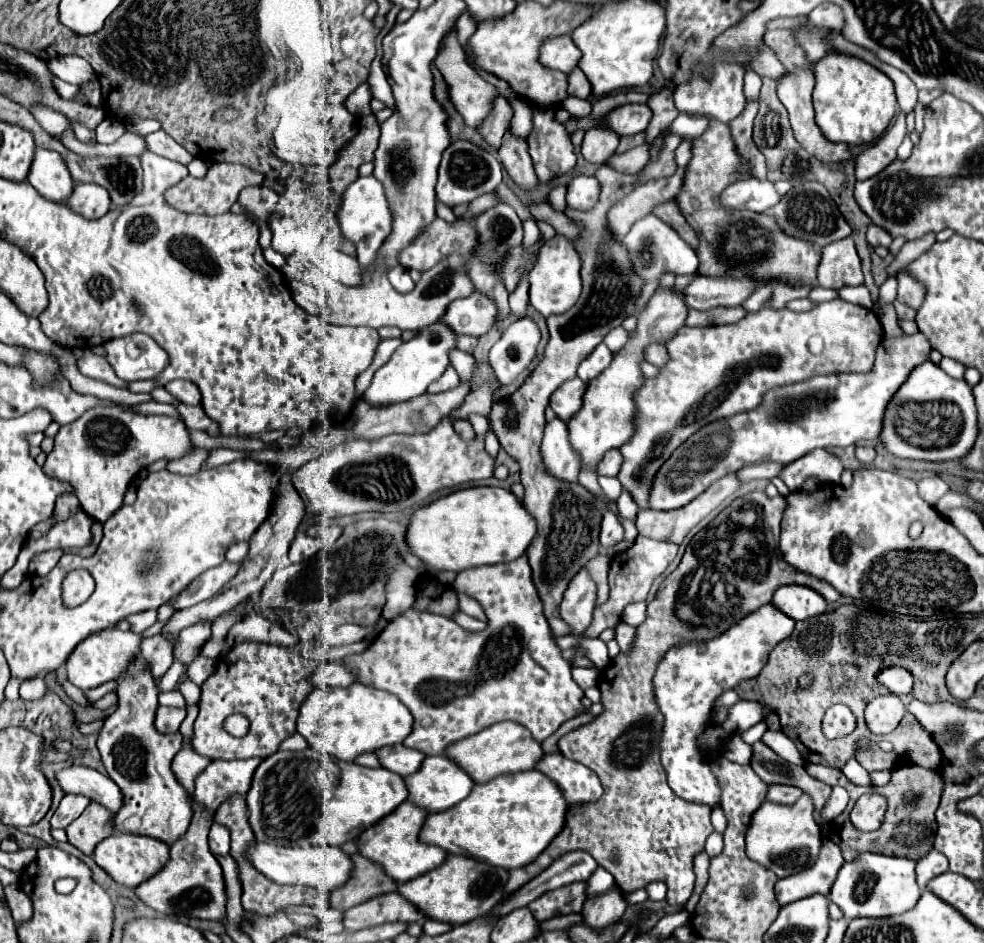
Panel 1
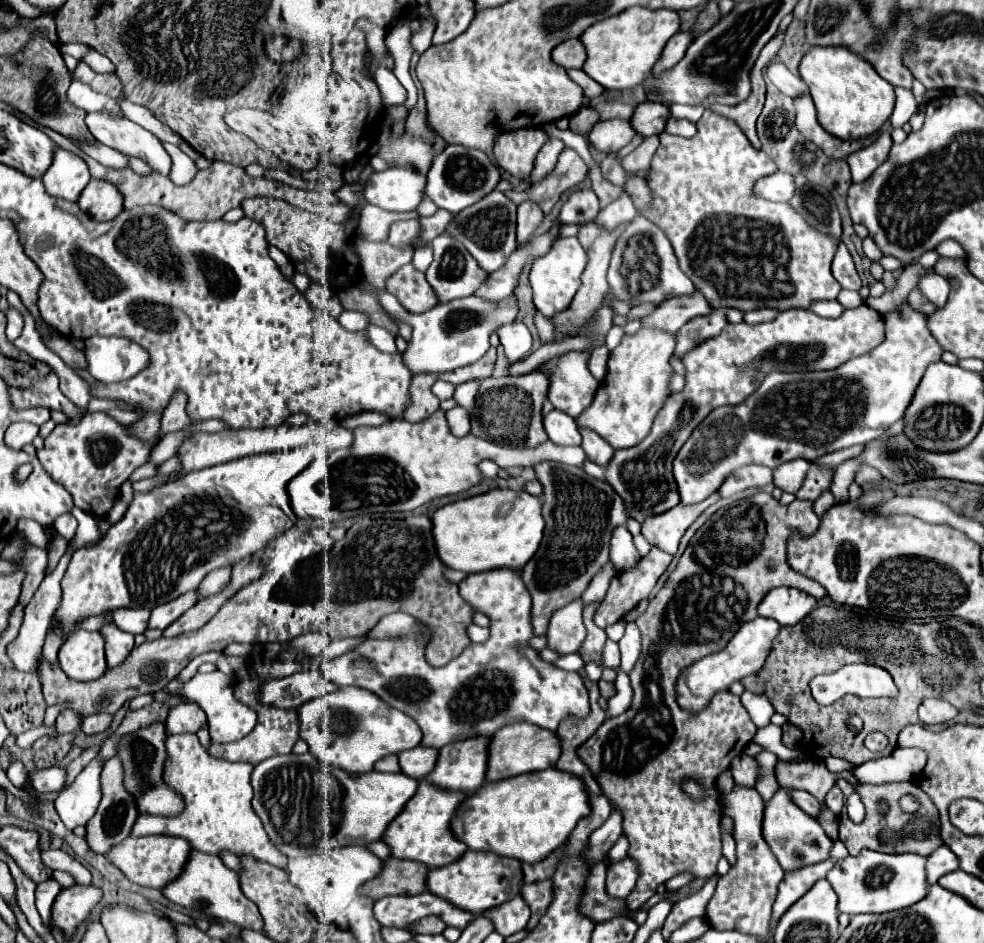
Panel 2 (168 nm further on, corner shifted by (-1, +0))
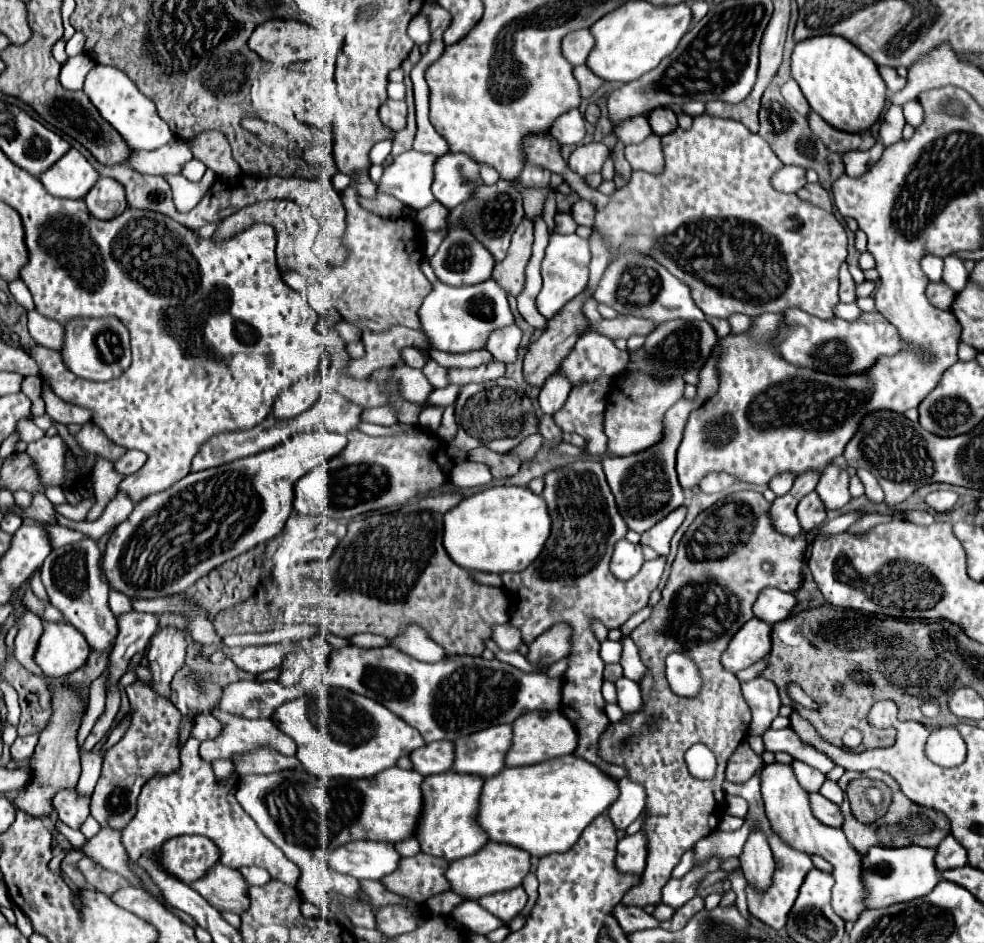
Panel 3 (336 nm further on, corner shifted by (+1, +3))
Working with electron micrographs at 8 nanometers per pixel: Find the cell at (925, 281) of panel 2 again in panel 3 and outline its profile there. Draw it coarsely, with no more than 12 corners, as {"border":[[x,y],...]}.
{"border":[[956,255],[944,259],[942,281],[960,293],[968,283],[964,263]]}

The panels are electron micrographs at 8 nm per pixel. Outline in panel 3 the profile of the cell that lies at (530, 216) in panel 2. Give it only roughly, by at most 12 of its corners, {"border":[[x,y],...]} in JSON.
{"border":[[524,219],[492,279],[514,297],[522,291],[532,231]]}

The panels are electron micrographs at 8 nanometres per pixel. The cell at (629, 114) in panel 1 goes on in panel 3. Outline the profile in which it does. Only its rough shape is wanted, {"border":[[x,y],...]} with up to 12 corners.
{"border":[[654,109],[648,115],[656,135],[678,129],[676,113]]}

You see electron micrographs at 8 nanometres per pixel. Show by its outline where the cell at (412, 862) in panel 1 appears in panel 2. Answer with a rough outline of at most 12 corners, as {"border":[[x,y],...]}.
{"border":[[422,780],[382,840],[440,868],[468,848],[450,832],[466,796]]}

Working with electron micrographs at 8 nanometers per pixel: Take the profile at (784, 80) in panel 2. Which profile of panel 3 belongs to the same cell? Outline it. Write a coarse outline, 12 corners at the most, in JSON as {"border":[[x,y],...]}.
{"border":[[794,79],[782,87],[782,97],[796,113],[808,117],[806,103]]}

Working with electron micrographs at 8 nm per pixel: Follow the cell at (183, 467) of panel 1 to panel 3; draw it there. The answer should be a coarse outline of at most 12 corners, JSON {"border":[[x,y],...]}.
{"border":[[98,457],[92,479],[96,503],[86,521],[96,521],[114,499],[124,475],[112,469],[108,459]]}

